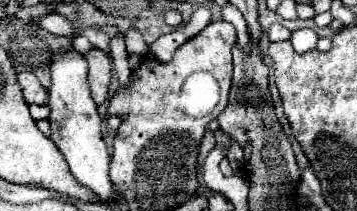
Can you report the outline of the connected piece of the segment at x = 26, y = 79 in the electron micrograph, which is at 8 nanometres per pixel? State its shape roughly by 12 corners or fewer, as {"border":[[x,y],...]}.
{"border":[[33,72],[17,74],[27,104],[45,104],[47,92]]}

